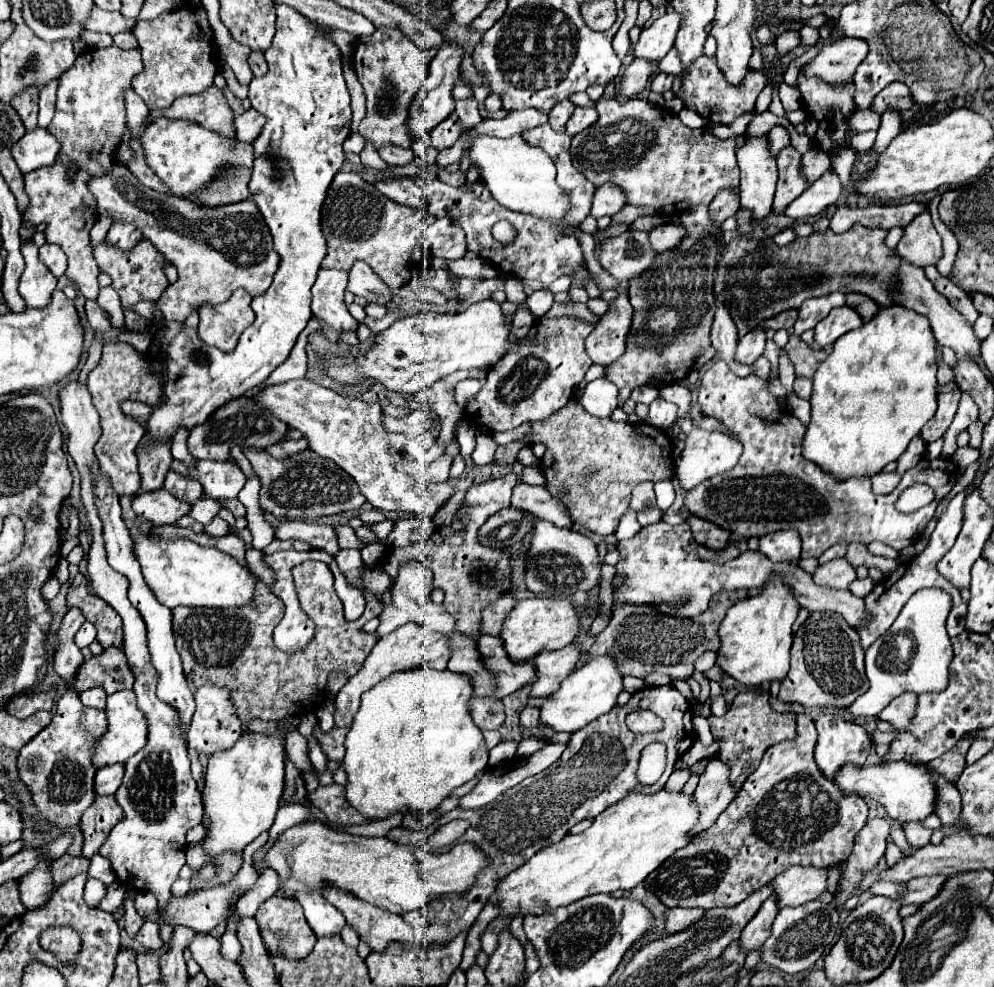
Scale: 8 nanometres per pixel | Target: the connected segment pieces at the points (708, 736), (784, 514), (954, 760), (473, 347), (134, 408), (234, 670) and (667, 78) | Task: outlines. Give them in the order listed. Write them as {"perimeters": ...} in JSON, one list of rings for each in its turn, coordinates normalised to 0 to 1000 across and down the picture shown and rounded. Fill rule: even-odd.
{"perimeters":[[[[699,725],[697,727],[697,736],[702,750],[704,750],[708,756],[713,756],[718,751],[710,727]]],[[[720,365],[704,381],[702,409],[710,421],[728,428],[730,434],[742,440],[748,458],[736,476],[692,496],[692,517],[746,545],[799,535],[807,545],[807,565],[823,565],[845,547],[869,551],[885,547],[901,557],[920,551],[938,527],[944,509],[960,494],[966,482],[964,472],[956,464],[944,462],[940,466],[928,464],[895,501],[879,501],[873,482],[841,486],[807,462],[811,432],[791,411],[781,409],[781,401],[773,399],[771,387],[761,381],[744,383],[726,365]],[[922,488],[938,492],[942,501],[938,511],[918,521],[903,519],[899,515],[901,505]]],[[[970,746],[956,762],[948,764],[948,768],[942,768],[940,772],[936,772],[938,778],[942,778],[946,784],[950,784],[956,792],[962,792],[962,788],[966,786],[966,782],[970,780],[972,772],[970,772],[970,764],[976,756],[976,748]]],[[[493,302],[475,308],[471,314],[459,318],[423,316],[419,320],[398,324],[376,344],[378,351],[368,355],[364,363],[350,367],[342,363],[326,363],[326,369],[330,379],[342,389],[356,389],[362,383],[376,383],[382,385],[390,395],[419,399],[455,377],[493,373],[523,349],[541,351],[539,340],[521,344],[513,342],[515,326],[517,318],[509,320],[505,316],[505,310]]],[[[125,405],[125,407],[121,409],[121,415],[123,415],[123,419],[127,419],[127,424],[137,426],[139,430],[143,430],[143,432],[149,436],[151,419],[153,419],[157,413],[155,413],[155,411],[149,411],[149,409],[143,409],[143,407],[137,407],[137,405]]],[[[304,569],[294,575],[298,600],[302,606],[304,618],[316,628],[318,632],[318,644],[312,650],[312,655],[300,663],[284,663],[276,657],[274,643],[276,636],[285,625],[286,614],[280,610],[278,602],[272,600],[270,594],[266,594],[264,588],[260,588],[260,602],[256,606],[254,616],[243,618],[199,618],[199,616],[175,616],[175,644],[179,652],[179,661],[183,665],[187,687],[193,689],[197,695],[213,693],[221,697],[231,699],[231,711],[237,717],[239,727],[243,727],[245,734],[252,729],[284,729],[284,727],[300,727],[310,721],[316,721],[318,715],[326,711],[330,687],[334,681],[348,681],[350,687],[354,687],[362,677],[366,667],[372,663],[374,655],[378,652],[376,642],[364,640],[366,630],[372,626],[381,624],[386,614],[374,602],[368,600],[366,604],[368,615],[360,628],[350,630],[346,626],[345,613],[336,598],[336,584],[332,575],[324,569]]],[[[662,73],[660,77],[656,77],[654,91],[656,91],[656,93],[670,93],[670,91],[676,89],[676,83],[678,83],[678,77],[676,77],[676,75]]]]}

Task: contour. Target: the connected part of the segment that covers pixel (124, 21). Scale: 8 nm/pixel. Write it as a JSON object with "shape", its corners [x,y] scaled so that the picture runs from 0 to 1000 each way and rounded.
{"shape":[[[95,8],[91,14],[91,20],[87,20],[87,28],[115,36],[119,32],[133,32],[137,22],[139,22],[137,18],[123,18],[121,12],[107,12],[107,10]]]}

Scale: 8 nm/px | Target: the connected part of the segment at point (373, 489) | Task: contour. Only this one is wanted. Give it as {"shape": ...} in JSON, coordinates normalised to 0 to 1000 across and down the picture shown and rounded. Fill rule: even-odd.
{"shape":[[[308,383],[262,391],[256,405],[292,434],[302,436],[310,444],[312,456],[336,466],[346,478],[350,478],[376,515],[390,519],[414,519],[435,527],[437,521],[455,503],[453,488],[433,490],[406,476],[408,466],[404,464],[404,458],[408,442],[390,440],[384,434],[384,413],[380,407],[352,405]]]}

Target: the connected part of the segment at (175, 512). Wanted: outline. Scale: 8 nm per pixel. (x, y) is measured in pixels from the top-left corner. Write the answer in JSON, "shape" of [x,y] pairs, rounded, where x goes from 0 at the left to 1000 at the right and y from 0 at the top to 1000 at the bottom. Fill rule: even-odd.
{"shape":[[[161,494],[147,501],[137,501],[133,509],[133,517],[139,523],[151,527],[155,533],[165,533],[165,531],[175,531],[181,523],[189,521],[191,511],[179,509],[173,501]]]}

